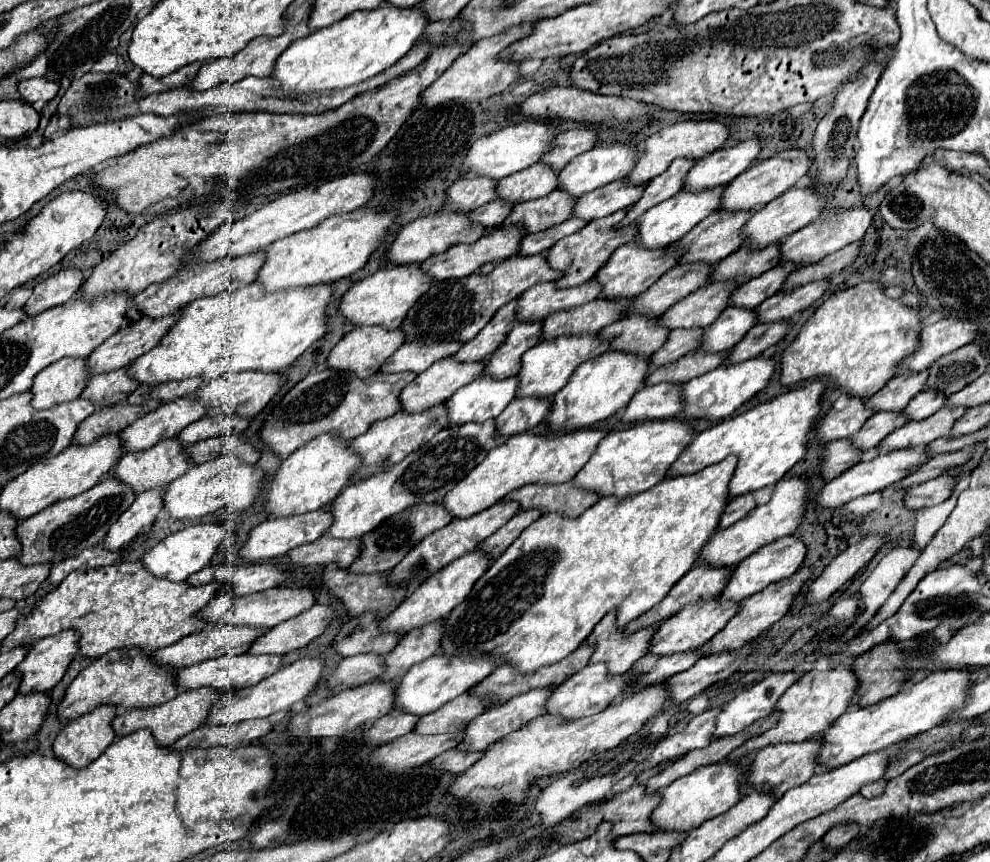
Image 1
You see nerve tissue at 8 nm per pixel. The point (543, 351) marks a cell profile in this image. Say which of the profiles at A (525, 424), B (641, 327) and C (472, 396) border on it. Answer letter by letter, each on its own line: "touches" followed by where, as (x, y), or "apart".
A: touches (534, 397)
B: touches (603, 340)
C: touches (517, 386)

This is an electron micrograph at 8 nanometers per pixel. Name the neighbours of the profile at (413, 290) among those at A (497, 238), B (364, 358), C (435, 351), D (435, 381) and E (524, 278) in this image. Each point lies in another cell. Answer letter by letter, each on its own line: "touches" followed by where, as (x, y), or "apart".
A: touches (426, 273)
B: touches (374, 326)
C: apart
D: apart
E: touches (415, 303)

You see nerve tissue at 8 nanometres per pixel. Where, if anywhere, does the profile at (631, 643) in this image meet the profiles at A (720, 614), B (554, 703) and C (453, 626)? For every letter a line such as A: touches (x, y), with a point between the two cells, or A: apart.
A: touches (650, 638)
B: touches (607, 669)
C: touches (601, 620)

